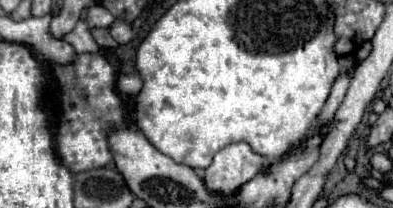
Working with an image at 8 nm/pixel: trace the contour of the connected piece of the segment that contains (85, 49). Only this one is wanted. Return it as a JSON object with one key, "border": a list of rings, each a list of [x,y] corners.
{"border":[[[79,19],[75,29],[69,35],[65,35],[65,41],[69,41],[77,49],[77,53],[99,53],[99,47],[91,37],[91,29],[83,19]]]}

